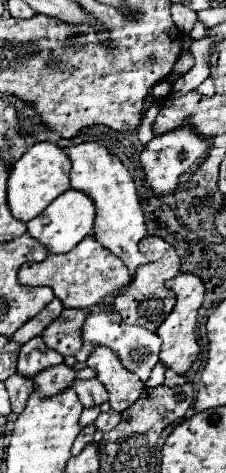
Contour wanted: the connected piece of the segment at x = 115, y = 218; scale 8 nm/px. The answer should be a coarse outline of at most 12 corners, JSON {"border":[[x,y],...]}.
{"border":[[96,141],[70,145],[72,189],[96,205],[94,237],[130,273],[148,259],[128,169]]}

